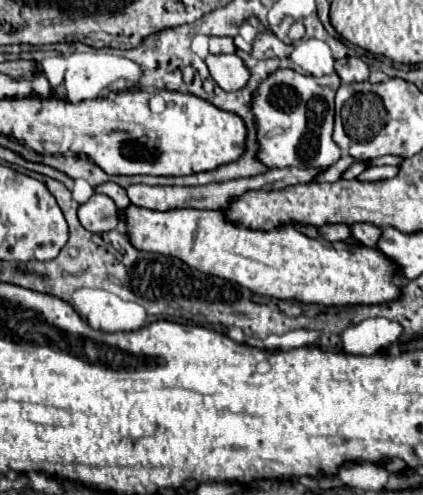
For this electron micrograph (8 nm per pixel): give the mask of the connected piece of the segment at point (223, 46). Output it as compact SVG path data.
M209 37L209 51L219 55L219 53L235 53L235 45L231 37Z

